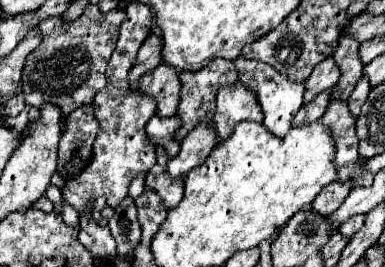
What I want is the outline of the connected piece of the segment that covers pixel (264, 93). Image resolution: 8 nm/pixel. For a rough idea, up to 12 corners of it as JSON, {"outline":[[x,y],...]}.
{"outline":[[235,59],[239,79],[259,95],[265,127],[285,135],[305,85],[267,63]]}

